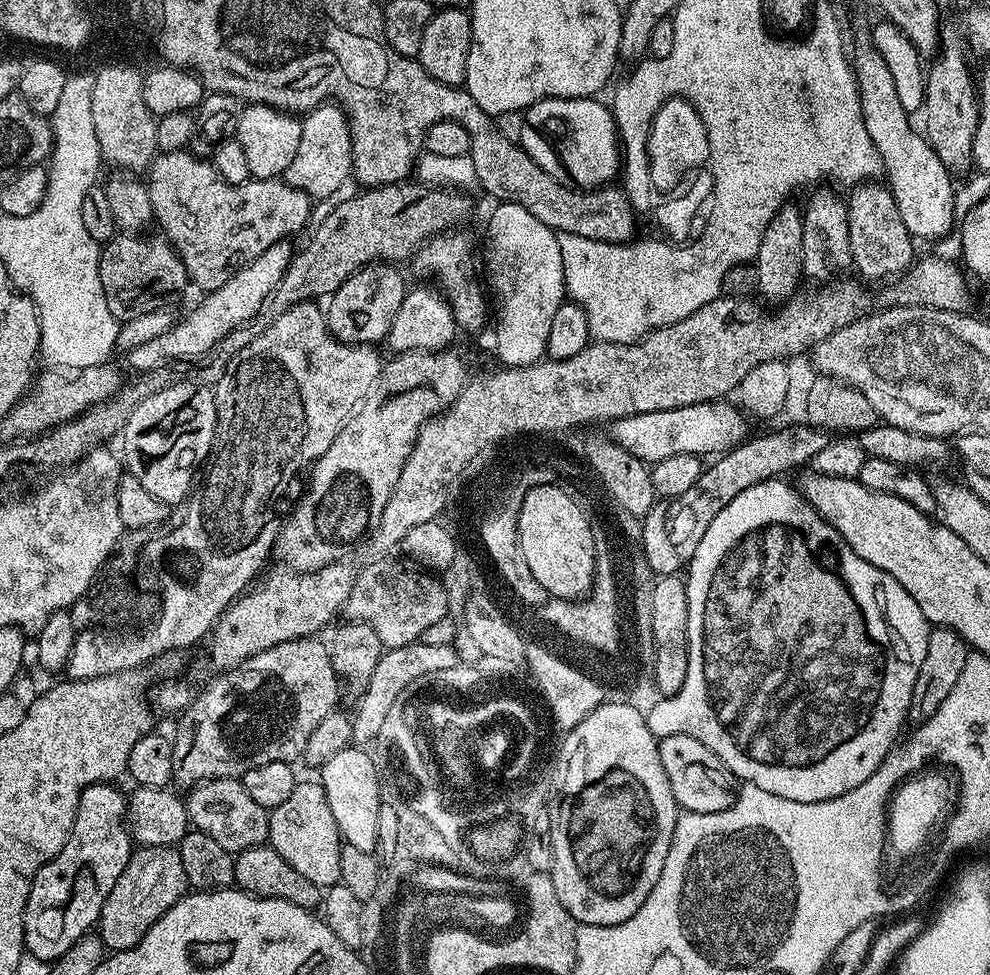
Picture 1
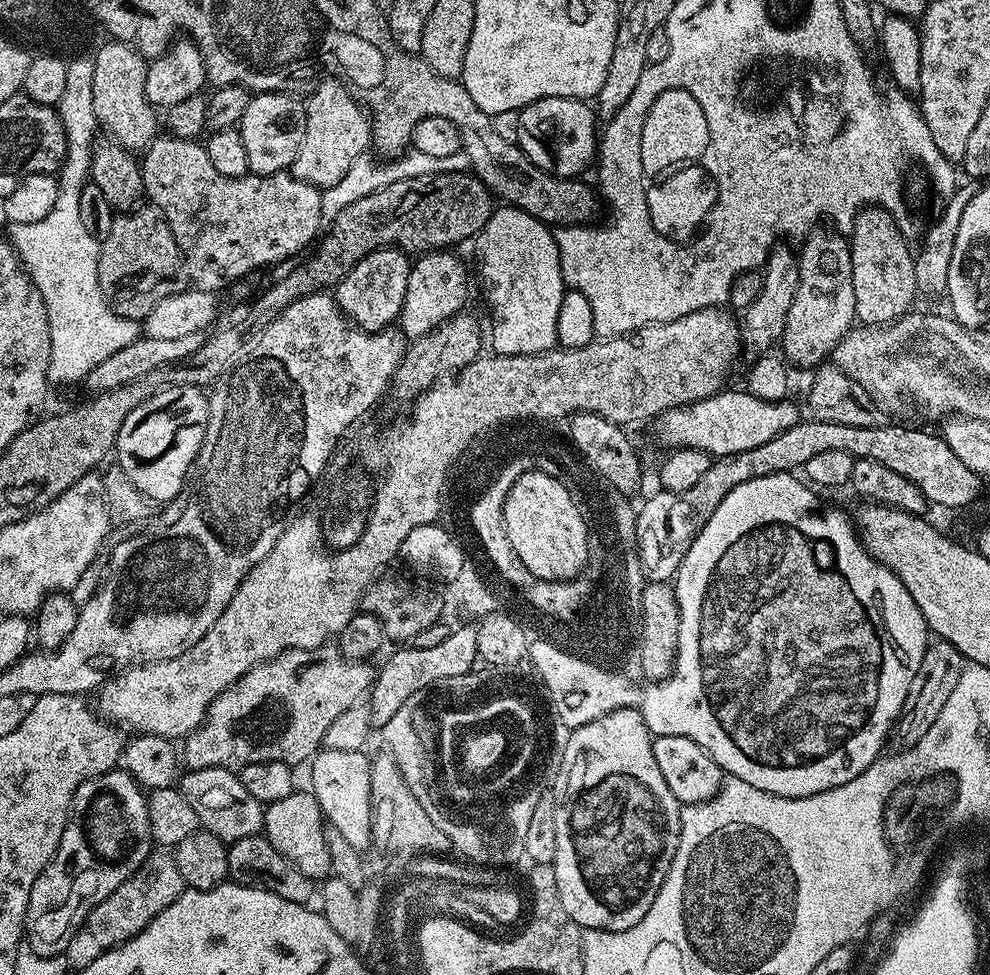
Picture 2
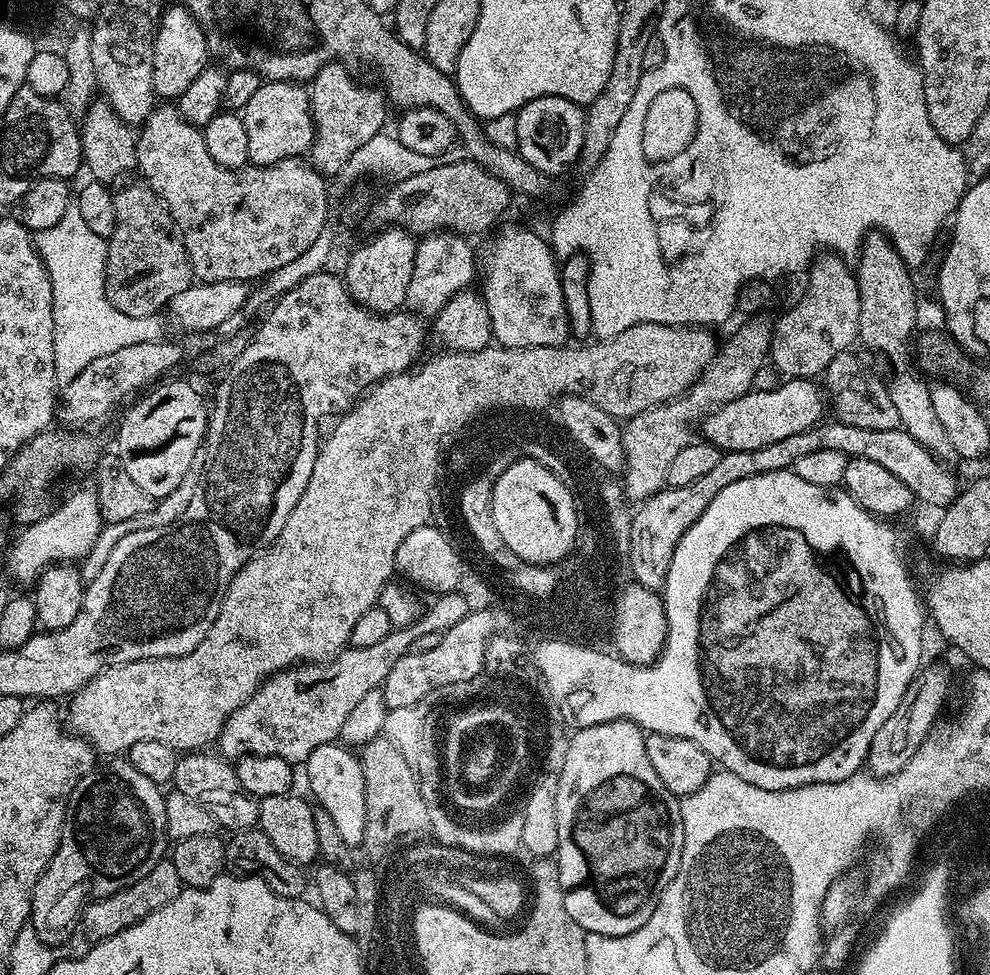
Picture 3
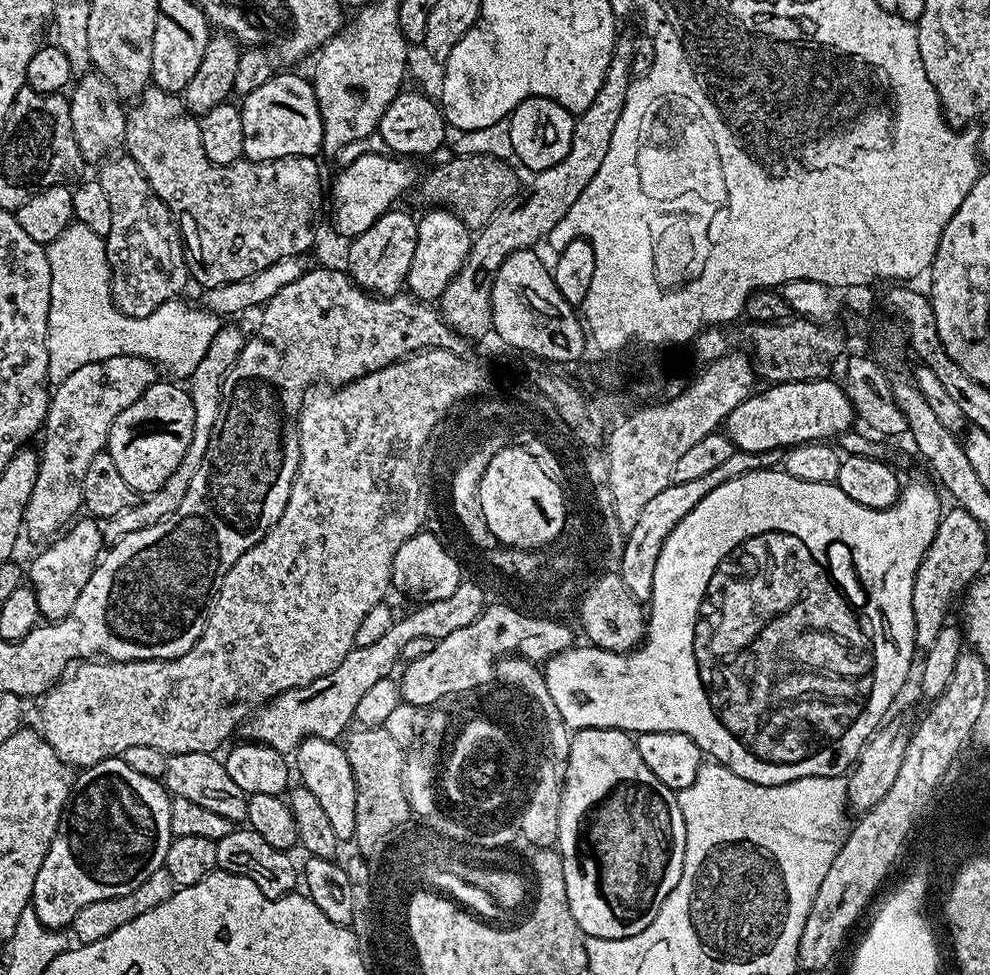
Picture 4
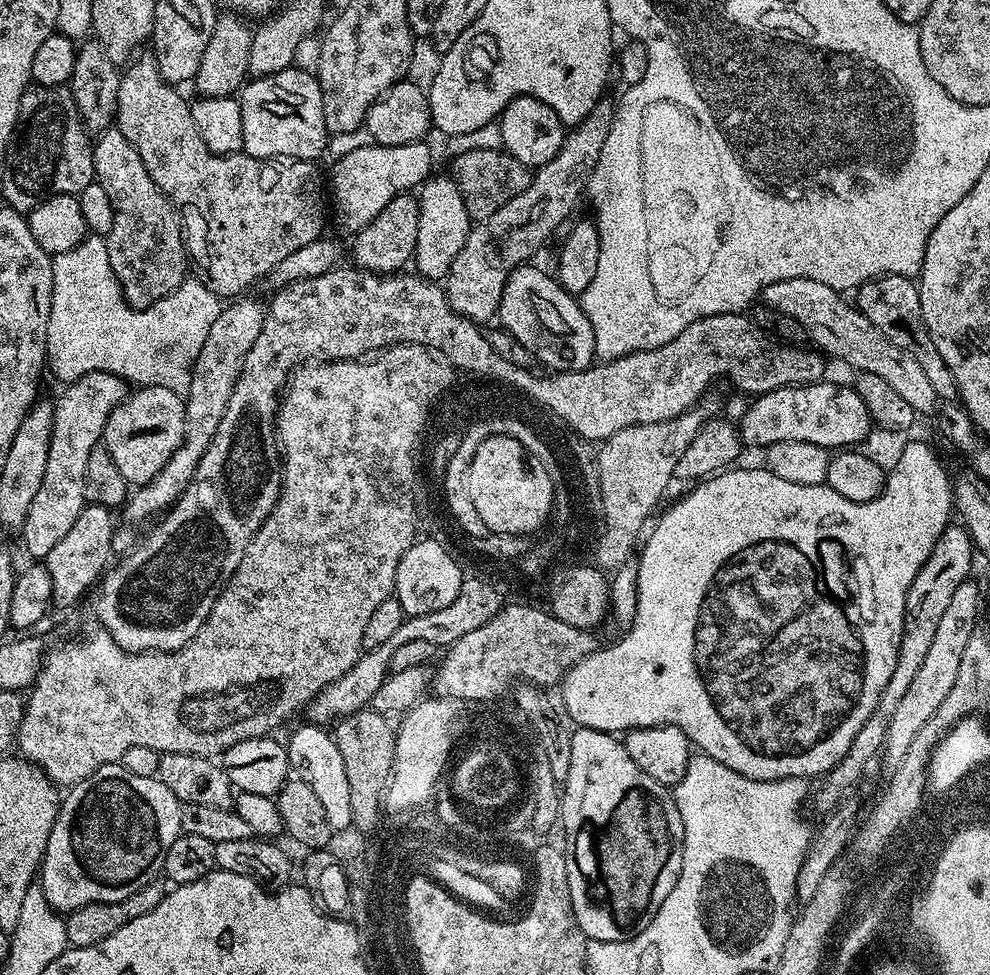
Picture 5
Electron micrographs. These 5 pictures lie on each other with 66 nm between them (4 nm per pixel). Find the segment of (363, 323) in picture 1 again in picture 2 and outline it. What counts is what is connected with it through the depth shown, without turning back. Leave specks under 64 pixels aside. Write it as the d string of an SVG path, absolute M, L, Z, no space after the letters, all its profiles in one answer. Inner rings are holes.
M389 246L364 256L335 285L336 305L347 320L368 332L378 332L397 323L402 302L406 298L406 282L410 278L409 253Z

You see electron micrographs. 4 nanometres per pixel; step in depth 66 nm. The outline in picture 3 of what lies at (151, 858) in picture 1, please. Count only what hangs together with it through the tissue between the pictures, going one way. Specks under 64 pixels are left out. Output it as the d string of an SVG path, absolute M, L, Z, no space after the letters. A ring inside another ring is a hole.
M171 859L159 860L154 866L154 870L150 870L150 874L146 874L146 878L138 878L138 882L125 888L119 888L106 898L91 900L80 914L79 931L81 933L84 931L88 942L105 940L118 934L123 928L129 928L142 922L142 918L146 918L150 914L154 914L154 910L166 906L166 902L170 902L180 891L182 891L182 885L178 878L178 870L174 870Z

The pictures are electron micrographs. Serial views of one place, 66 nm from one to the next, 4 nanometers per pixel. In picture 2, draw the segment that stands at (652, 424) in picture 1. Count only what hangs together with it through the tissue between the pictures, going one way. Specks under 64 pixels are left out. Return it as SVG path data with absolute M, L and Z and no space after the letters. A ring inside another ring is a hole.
M721 390L705 400L696 400L682 408L671 408L654 421L656 436L665 444L665 449L697 448L709 452L714 458L738 454L742 450L754 450L770 438L778 438L782 430L799 424L802 419L800 408L791 404L791 399L764 401L747 390L728 392Z

